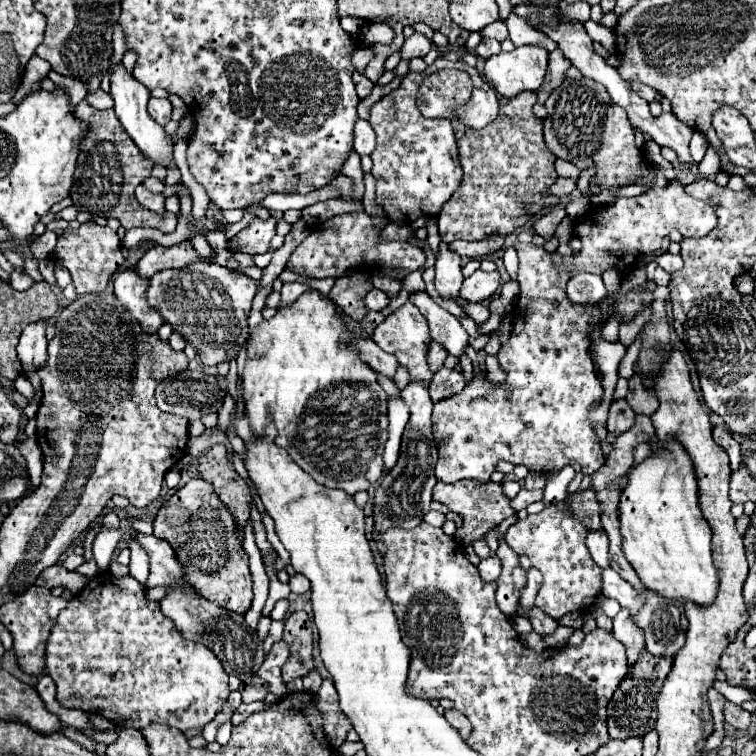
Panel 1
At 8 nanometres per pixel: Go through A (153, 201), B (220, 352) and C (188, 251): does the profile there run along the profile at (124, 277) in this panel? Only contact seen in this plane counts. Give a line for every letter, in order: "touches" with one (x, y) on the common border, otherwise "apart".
A: apart
B: touches (151, 305)
C: touches (140, 275)

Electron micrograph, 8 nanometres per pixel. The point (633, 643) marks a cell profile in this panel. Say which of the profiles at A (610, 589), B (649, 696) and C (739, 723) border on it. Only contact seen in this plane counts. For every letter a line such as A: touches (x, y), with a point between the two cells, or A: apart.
A: touches (636, 625)
B: touches (635, 664)
C: apart

